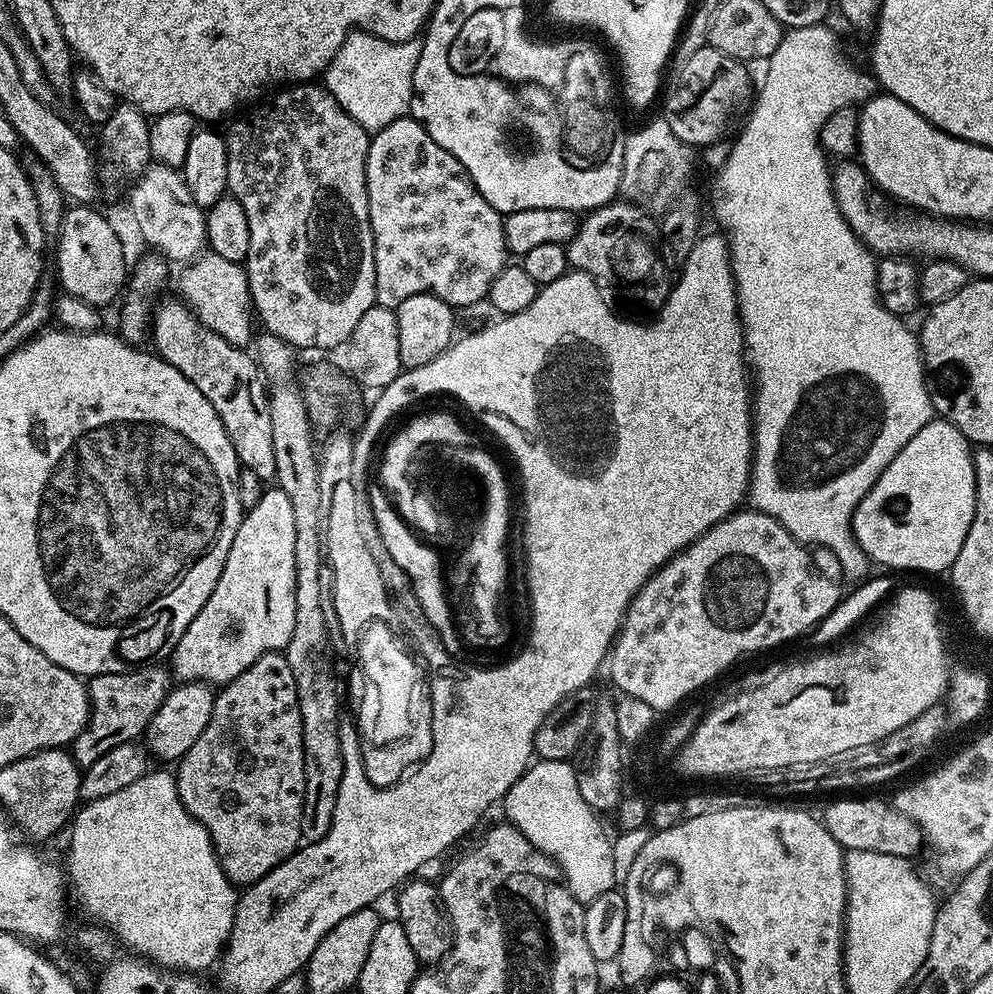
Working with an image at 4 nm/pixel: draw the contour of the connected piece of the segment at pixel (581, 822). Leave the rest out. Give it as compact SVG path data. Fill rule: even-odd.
M541 760L529 764L527 770L510 786L510 790L504 795L502 809L506 815L507 823L513 824L538 850L542 850L551 856L560 868L560 874L567 884L570 894L578 903L587 905L598 898L598 894L606 894L617 887L614 878L613 853L610 836L604 833L600 825L601 817L583 801L581 791L578 790L577 769L566 760Z

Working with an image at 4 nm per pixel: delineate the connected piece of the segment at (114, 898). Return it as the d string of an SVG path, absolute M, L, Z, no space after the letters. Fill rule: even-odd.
M149 771L148 775L138 778L138 782L130 782L130 786L125 786L122 790L117 790L106 798L87 801L73 815L70 821L71 828L72 841L68 844L66 880L70 885L71 895L72 892L76 895L76 900L80 903L81 910L86 915L93 916L100 923L97 925L107 929L123 947L135 952L137 956L143 956L144 959L151 960L153 964L164 970L200 974L203 968L208 968L211 964L213 967L219 961L234 926L238 892L232 881L226 878L226 874L218 862L216 851L210 842L210 834L188 813L186 806L182 806L182 802L178 798L178 790L176 789L176 777L171 771Z

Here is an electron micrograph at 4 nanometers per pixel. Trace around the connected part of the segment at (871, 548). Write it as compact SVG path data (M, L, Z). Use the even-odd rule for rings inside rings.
M943 418L932 419L926 426L922 426L922 430L918 430L918 434L914 434L914 438L910 438L910 442L906 442L906 446L902 446L902 450L896 455L894 462L890 462L890 466L886 470L882 470L878 482L874 482L874 486L870 486L866 498L862 498L862 502L856 504L856 509L852 515L852 536L858 542L860 549L867 554L869 561L871 561L873 565L885 564L888 568L909 568L912 572L947 573L949 569L951 569L952 564L958 558L958 550L962 550L960 504L972 506L976 503L974 462L972 461L973 451L973 445L969 440L967 440L967 438L965 438L948 420Z

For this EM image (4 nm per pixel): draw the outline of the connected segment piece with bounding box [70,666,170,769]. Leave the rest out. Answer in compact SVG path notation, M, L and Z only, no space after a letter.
M145 666L127 672L98 674L87 681L88 700L92 703L92 711L88 714L88 721L82 730L82 734L78 734L78 738L73 740L70 745L72 757L75 758L81 769L88 768L94 762L98 762L98 758L102 758L102 754L106 754L106 750L114 750L114 746L119 744L131 744L147 733L150 718L154 718L158 706L162 706L170 687L169 673L165 669L164 673L160 668L163 667Z

